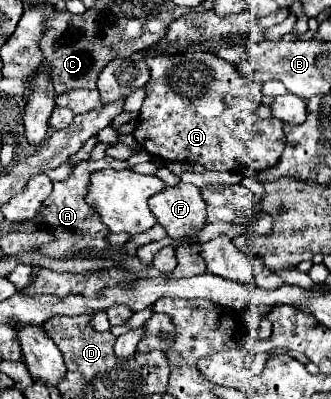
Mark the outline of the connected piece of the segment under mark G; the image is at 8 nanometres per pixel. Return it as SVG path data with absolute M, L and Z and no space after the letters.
M187 49L185 53L145 53L143 55L151 79L145 85L145 103L135 123L133 137L137 143L157 159L167 163L181 161L181 163L201 163L209 171L241 171L245 167L265 171L275 167L279 157L285 151L285 133L281 121L277 119L261 119L257 109L261 105L263 93L261 83L241 75L233 63L217 57L215 51L193 51Z

